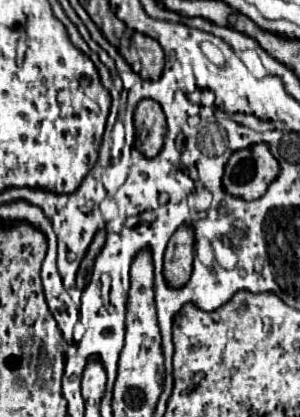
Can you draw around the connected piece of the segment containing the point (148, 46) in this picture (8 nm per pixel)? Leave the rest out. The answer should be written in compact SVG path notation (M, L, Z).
M135 33L135 47L141 57L141 73L139 73L141 79L157 81L165 67L165 55L161 45L151 37Z

